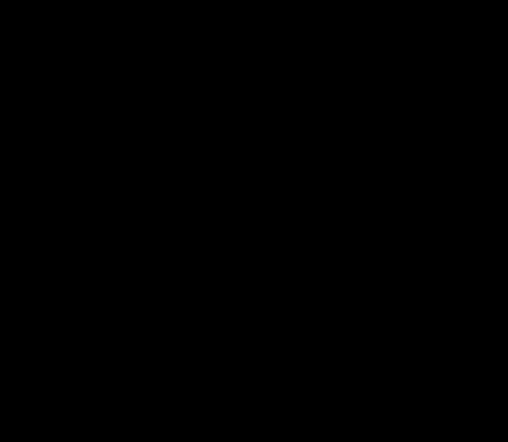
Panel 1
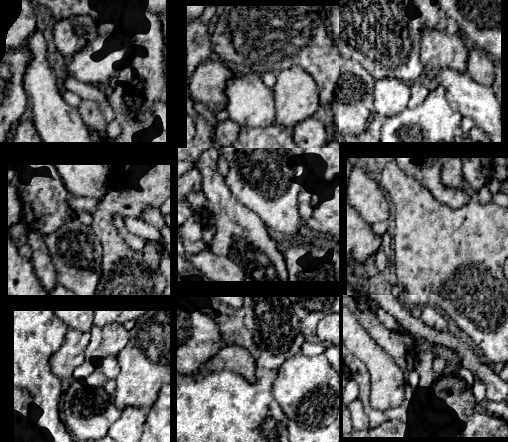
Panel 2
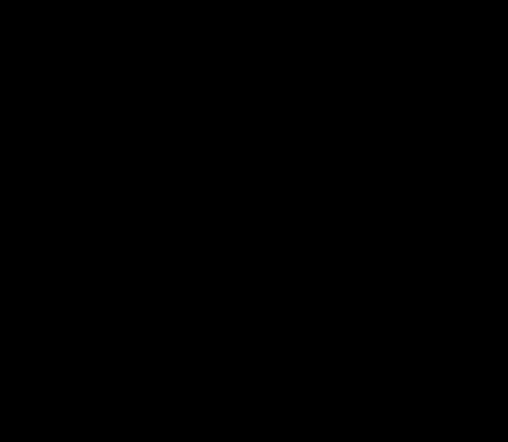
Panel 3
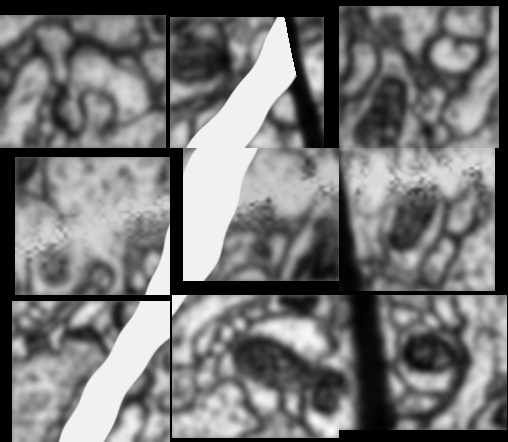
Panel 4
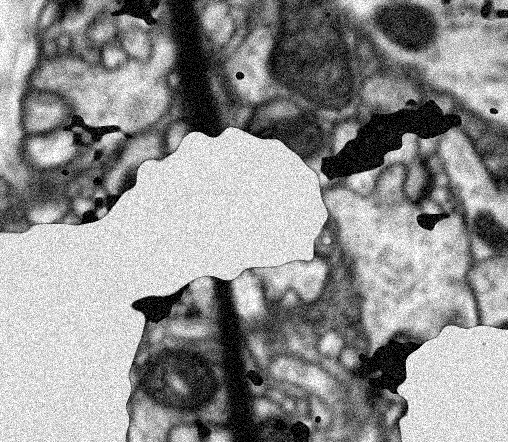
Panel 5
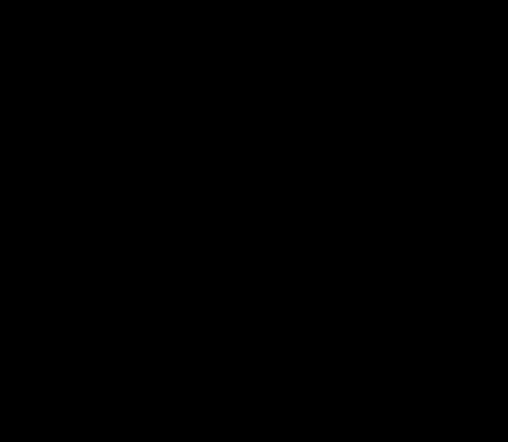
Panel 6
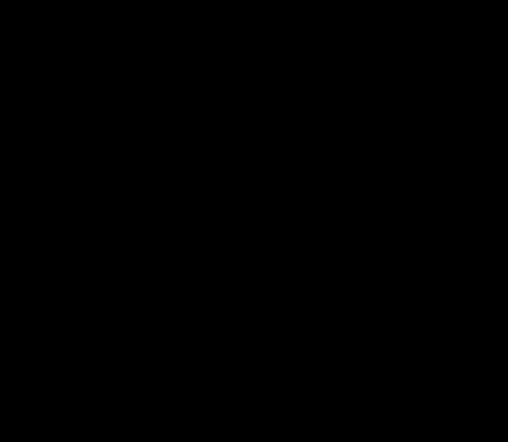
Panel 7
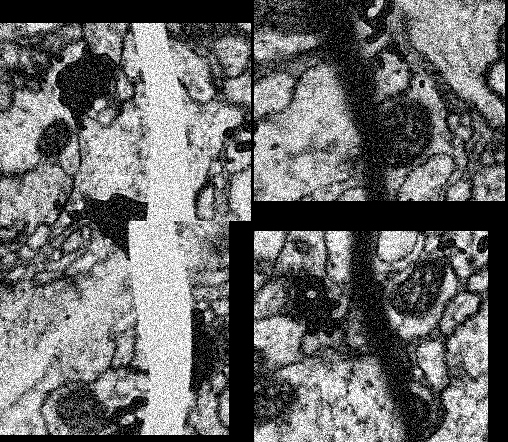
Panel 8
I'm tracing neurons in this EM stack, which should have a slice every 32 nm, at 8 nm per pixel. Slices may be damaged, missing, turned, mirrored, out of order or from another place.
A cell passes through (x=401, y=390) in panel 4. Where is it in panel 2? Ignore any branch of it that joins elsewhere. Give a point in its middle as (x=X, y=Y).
(x=127, y=432)

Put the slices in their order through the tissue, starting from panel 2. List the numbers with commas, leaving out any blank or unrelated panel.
2, 4, 5, 8

